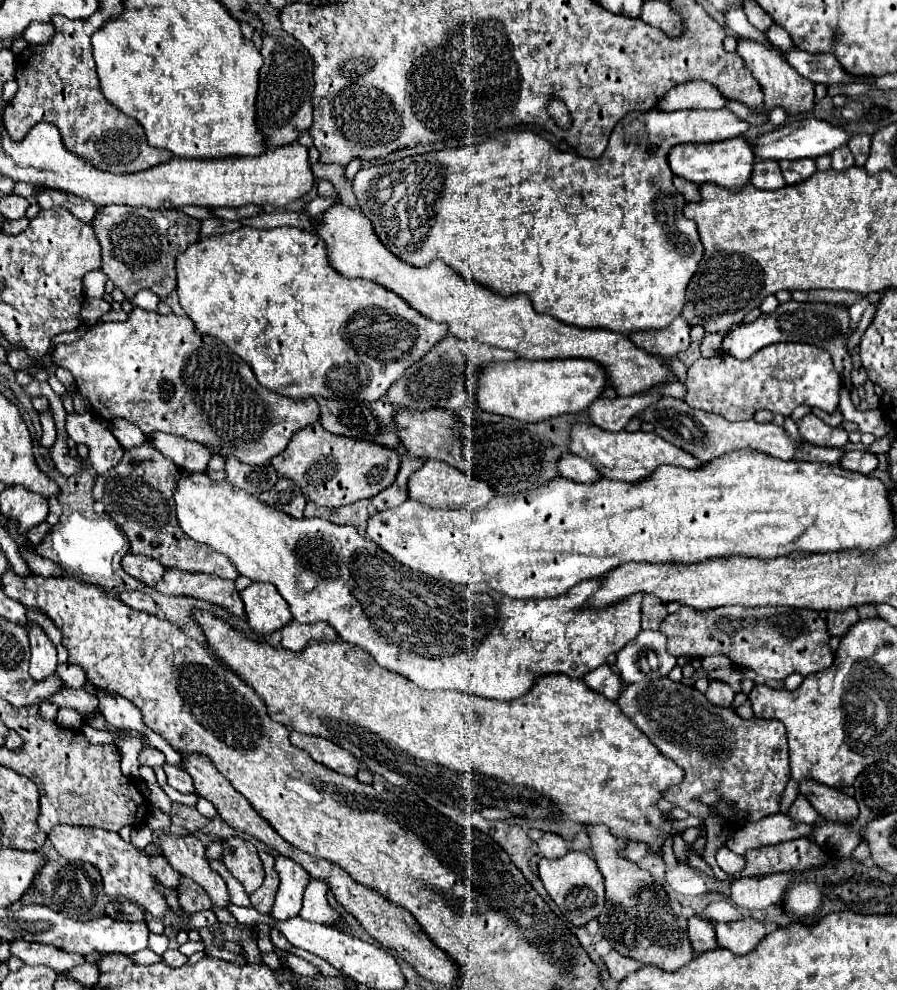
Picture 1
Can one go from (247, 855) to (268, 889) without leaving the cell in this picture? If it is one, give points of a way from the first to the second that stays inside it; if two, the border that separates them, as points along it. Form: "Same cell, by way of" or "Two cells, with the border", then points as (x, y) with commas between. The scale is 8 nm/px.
Two cells, with the border (250, 895), (257, 888), (261, 887), (265, 877), (263, 863), (259, 858), (259, 853), (253, 840)

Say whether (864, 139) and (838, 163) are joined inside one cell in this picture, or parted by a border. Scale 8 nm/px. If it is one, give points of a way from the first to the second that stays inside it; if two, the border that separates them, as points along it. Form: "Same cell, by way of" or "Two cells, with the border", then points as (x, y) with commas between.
Two cells, with the border (847, 146), (849, 147), (849, 150), (851, 150), (851, 152), (853, 153), (856, 165)

